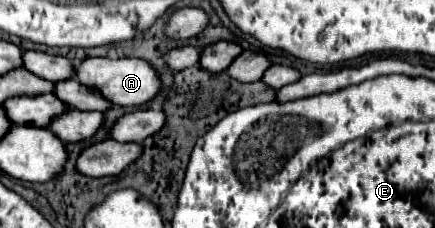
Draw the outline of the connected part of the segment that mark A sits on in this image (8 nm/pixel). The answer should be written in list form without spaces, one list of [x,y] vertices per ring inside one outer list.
[[[84,58],[80,64],[74,64],[74,76],[78,82],[98,90],[108,102],[118,106],[144,104],[160,90],[160,80],[154,68],[136,58]]]

